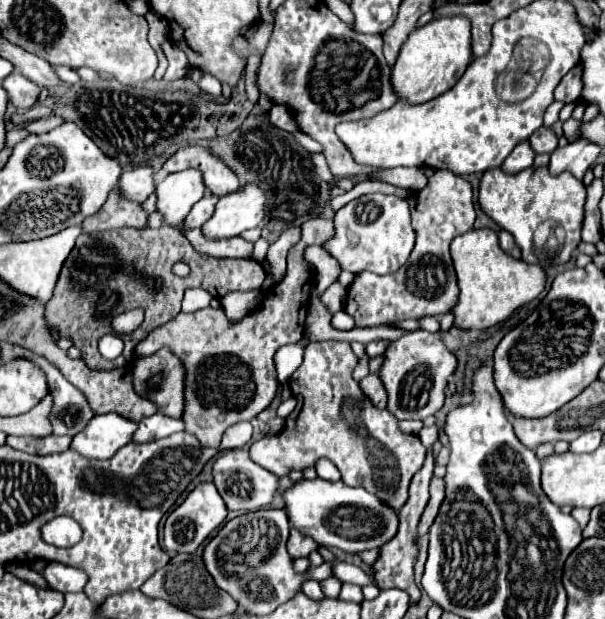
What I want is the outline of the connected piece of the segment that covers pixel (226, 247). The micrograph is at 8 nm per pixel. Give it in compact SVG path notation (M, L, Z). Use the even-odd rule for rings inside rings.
M199 228L189 230L189 234L185 234L187 240L191 242L191 246L208 256L215 258L251 258L251 250L253 244L245 242L243 238L229 238L229 240L211 240L205 238L201 234Z

